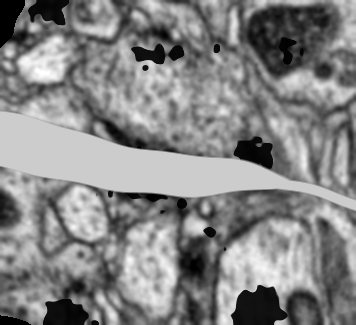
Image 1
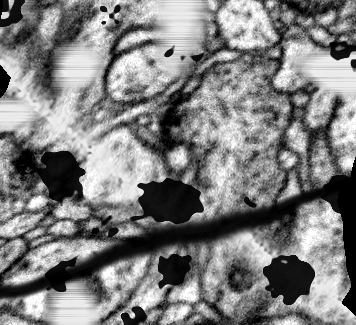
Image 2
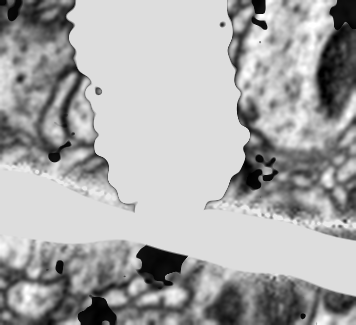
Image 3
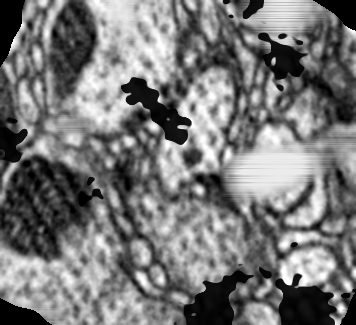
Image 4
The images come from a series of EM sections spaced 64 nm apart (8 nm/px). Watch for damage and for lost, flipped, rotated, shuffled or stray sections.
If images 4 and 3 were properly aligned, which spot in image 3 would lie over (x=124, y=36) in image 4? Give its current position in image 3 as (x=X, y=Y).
(x=292, y=50)

